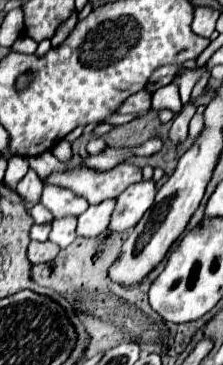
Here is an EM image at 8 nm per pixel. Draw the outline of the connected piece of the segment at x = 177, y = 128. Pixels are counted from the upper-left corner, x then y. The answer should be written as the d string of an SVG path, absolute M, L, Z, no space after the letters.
M190 103L172 119L172 127L170 127L170 141L172 143L182 143L188 137L188 123L194 113L196 113L196 105Z

